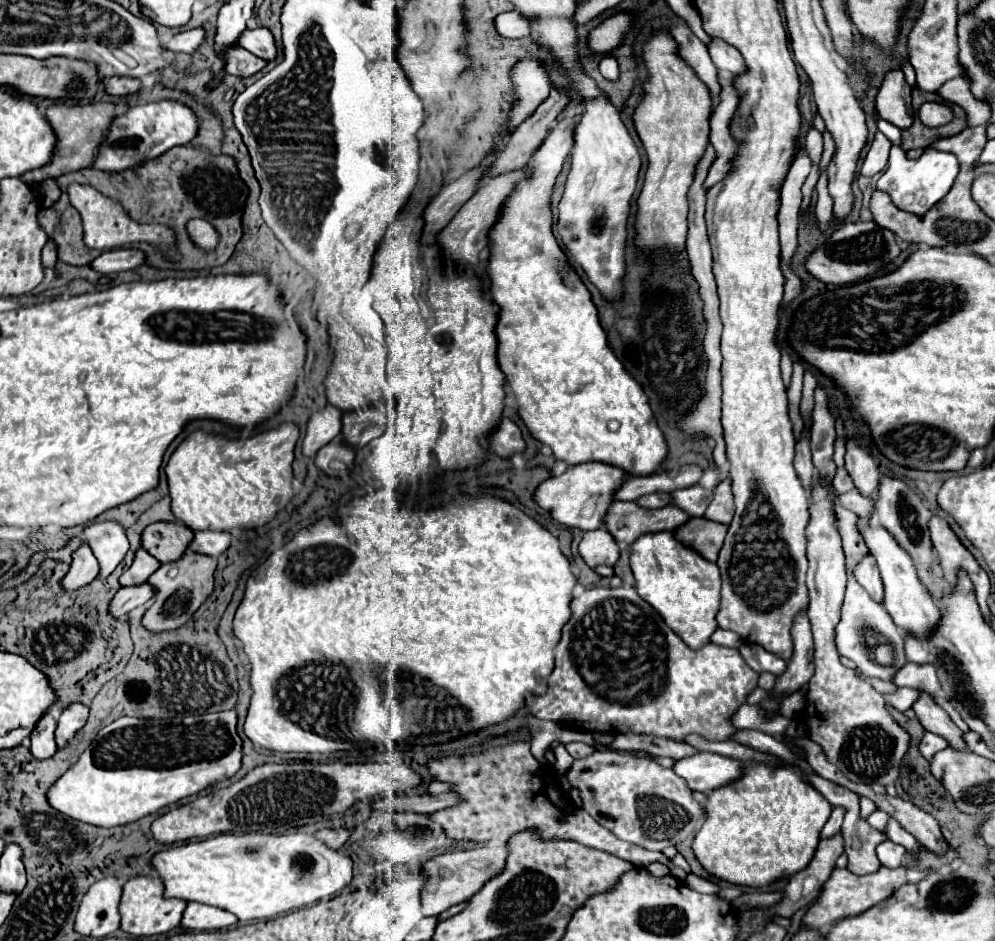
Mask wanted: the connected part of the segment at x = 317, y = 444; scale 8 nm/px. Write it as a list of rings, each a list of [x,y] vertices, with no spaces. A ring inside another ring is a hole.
[[[326,406],[312,414],[308,420],[306,434],[302,438],[302,456],[314,458],[316,452],[326,446],[330,440],[334,440],[342,430],[342,412],[334,406]]]

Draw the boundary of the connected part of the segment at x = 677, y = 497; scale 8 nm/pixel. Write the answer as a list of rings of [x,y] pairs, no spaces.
[[[696,484],[696,486],[684,488],[684,490],[672,492],[670,506],[678,506],[678,510],[680,508],[686,510],[686,514],[690,514],[690,518],[698,518],[704,514],[710,500],[712,500],[712,492],[708,492],[700,484]]]

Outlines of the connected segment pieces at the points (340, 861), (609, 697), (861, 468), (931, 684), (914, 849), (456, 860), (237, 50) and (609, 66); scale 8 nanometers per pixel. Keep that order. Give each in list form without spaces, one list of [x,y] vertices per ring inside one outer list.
[[[218,834],[200,842],[174,846],[154,856],[152,860],[158,876],[164,880],[168,898],[182,898],[188,902],[202,902],[224,908],[240,918],[240,922],[270,920],[288,912],[306,908],[344,890],[354,880],[354,862],[344,854],[330,850],[312,834]]]
[[[632,586],[584,590],[584,594],[572,600],[570,608],[572,618],[564,626],[562,640],[556,646],[556,666],[548,678],[548,690],[544,696],[530,696],[526,700],[528,710],[536,718],[562,722],[592,734],[634,732],[674,742],[684,742],[688,734],[698,734],[708,742],[732,740],[738,732],[732,716],[758,686],[758,674],[746,666],[738,650],[712,642],[700,650],[690,650]]]
[[[848,440],[846,444],[846,470],[852,476],[854,486],[860,490],[860,494],[866,494],[866,498],[876,500],[876,492],[880,486],[878,468],[872,456],[854,440]]]
[[[914,662],[906,664],[904,668],[898,670],[894,684],[906,686],[912,690],[926,690],[926,694],[930,694],[930,696],[936,696],[942,690],[936,670],[930,664],[922,664],[922,666],[914,666]]]
[[[890,818],[890,822],[888,822],[888,832],[886,832],[886,836],[892,840],[892,842],[896,842],[896,844],[900,844],[900,846],[904,846],[914,858],[918,858],[918,852],[920,852],[920,844],[896,822],[896,820],[892,820]]]
[[[482,846],[474,850],[456,850],[446,852],[442,856],[436,856],[422,864],[422,870],[426,870],[426,886],[422,886],[420,902],[422,902],[422,914],[424,916],[438,916],[440,912],[448,910],[450,906],[456,906],[464,900],[468,900],[472,894],[476,894],[486,880],[490,880],[494,874],[502,872],[504,860],[506,860],[508,848],[498,846]]]
[[[232,46],[230,50],[226,50],[226,66],[224,66],[226,74],[246,78],[246,76],[256,74],[264,66],[266,66],[266,60],[262,60],[262,58],[250,54],[250,52],[246,52],[240,46]]]
[[[610,54],[610,56],[604,56],[602,60],[600,60],[600,74],[604,76],[604,78],[608,78],[608,80],[616,80],[618,78],[618,60]]]

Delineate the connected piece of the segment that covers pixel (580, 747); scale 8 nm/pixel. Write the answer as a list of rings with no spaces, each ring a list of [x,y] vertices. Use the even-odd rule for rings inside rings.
[[[572,742],[572,744],[566,744],[566,750],[570,752],[572,758],[586,758],[590,754],[594,754],[594,748],[584,744],[584,742]]]

